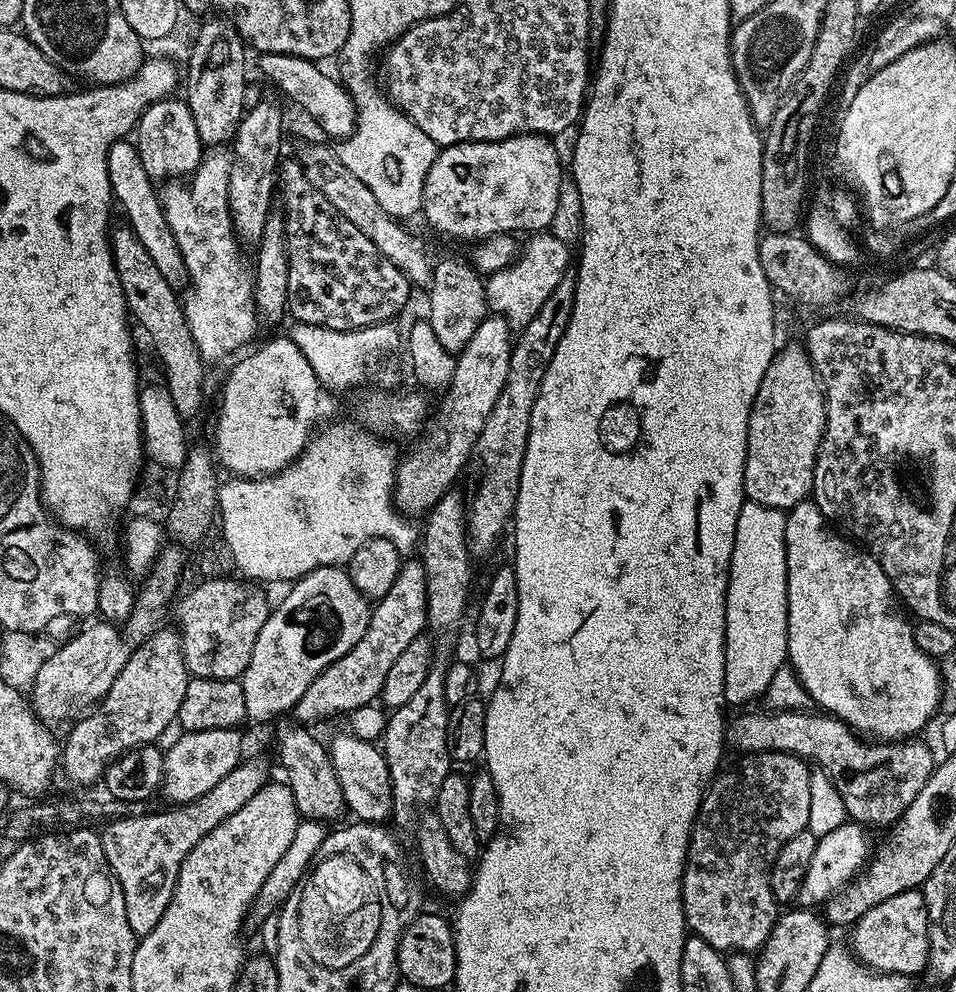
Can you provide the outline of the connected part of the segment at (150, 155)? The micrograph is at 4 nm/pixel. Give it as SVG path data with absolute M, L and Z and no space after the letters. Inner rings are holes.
M176 99L160 100L145 108L134 129L134 145L141 156L142 165L155 182L191 177L202 159L202 145L198 138L198 126L194 126L194 114L190 114L183 99Z

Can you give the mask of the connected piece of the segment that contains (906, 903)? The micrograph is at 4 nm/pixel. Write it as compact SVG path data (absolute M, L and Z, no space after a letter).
M919 889L903 891L894 894L894 898L886 898L886 902L878 902L862 918L851 925L852 942L850 949L865 967L874 972L892 973L894 975L909 975L923 973L928 967L928 911L924 905L924 894Z

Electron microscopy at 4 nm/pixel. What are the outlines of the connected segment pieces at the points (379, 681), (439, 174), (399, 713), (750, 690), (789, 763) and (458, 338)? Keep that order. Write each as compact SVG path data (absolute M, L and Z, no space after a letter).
M408 558L401 563L398 578L386 594L375 601L368 629L358 642L338 662L326 666L322 674L308 686L292 714L302 724L311 724L336 714L345 715L360 707L371 705L382 693L390 666L402 655L402 650L428 628L426 606L426 574L419 559Z
M524 132L505 140L467 140L441 147L430 174L426 174L422 216L434 231L467 242L479 242L499 232L536 234L547 229L560 208L560 183L566 180L565 169L560 169L560 152L552 144L541 133Z
M433 663L426 681L412 699L391 711L380 742L387 769L390 770L393 817L396 822L408 819L411 821L414 808L424 804L431 805L442 782L452 770L452 759L448 750L448 720L451 713L445 700L444 670L443 663Z
M745 499L742 510L738 514L738 526L734 530L734 550L730 558L730 566L728 567L728 589L726 590L726 634L724 635L724 702L725 705L744 704L740 706L748 706L751 700L760 700L764 692L770 686L770 678L774 678L774 674L778 674L778 670L785 667L788 659L788 571L786 570L786 515L781 509L771 508L762 502L754 502L753 500Z
M754 752L745 755L741 760L744 761L737 768L732 768L729 772L721 771L705 791L704 799L700 802L700 809L690 834L688 853L684 863L684 877L682 878L684 917L691 935L700 936L706 942L710 942L710 946L717 948L721 954L734 952L759 953L761 946L770 934L770 930L776 925L778 915L778 905L770 886L770 874L774 866L774 858L778 858L778 850L782 850L782 846L786 846L786 842L790 842L790 838L794 838L799 832L807 829L808 819L810 818L810 778L812 772L805 761L801 760L799 756L792 756L788 752Z
M467 259L435 261L432 269L432 283L428 296L428 313L426 319L434 326L438 342L450 350L459 350L474 338L474 332L489 315L488 297L484 295L485 281Z

